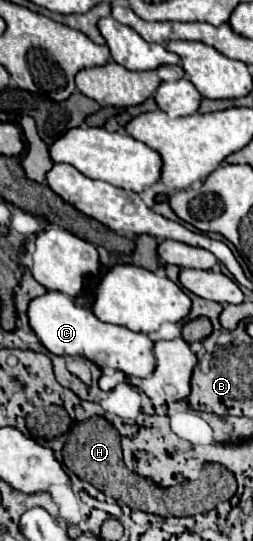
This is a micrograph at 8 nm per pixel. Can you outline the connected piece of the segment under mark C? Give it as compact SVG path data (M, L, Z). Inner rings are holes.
M48 291L42 297L36 297L28 309L30 327L42 341L42 345L54 355L72 355L92 361L100 369L122 371L124 375L148 377L156 369L154 341L140 331L130 331L122 325L112 325L100 321L90 309L84 309L74 303L68 295L58 291Z

